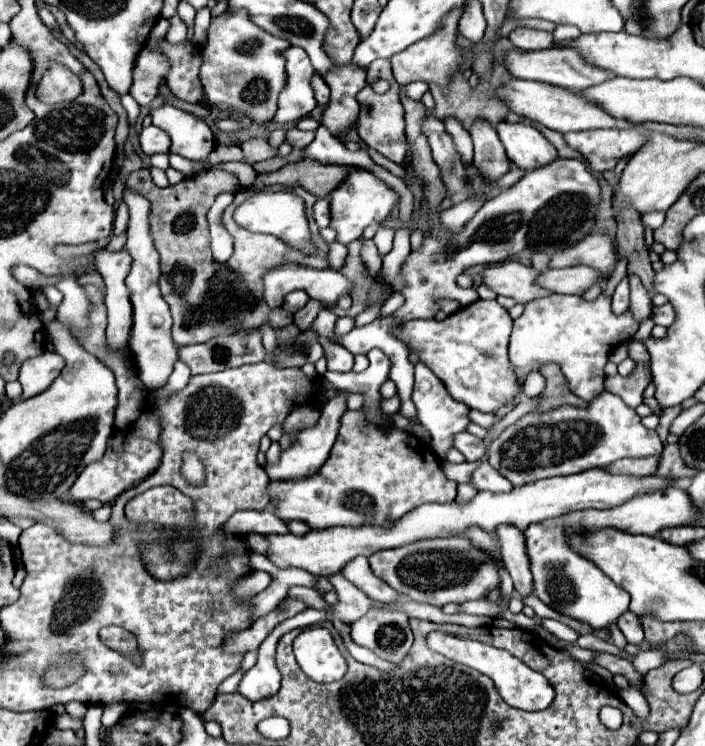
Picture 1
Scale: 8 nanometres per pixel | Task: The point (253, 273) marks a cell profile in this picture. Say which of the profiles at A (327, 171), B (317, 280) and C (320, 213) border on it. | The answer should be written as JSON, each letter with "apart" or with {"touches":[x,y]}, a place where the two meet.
{"A":{"touches":[305,190]},"B":{"touches":[288,263]},"C":{"touches":[313,215]}}

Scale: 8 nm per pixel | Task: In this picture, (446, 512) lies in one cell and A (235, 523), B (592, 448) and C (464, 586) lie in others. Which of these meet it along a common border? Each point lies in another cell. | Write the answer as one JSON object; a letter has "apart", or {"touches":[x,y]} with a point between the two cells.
{"A":{"touches":[277,534]},"B":{"touches":[559,475]},"C":{"touches":[414,542]}}

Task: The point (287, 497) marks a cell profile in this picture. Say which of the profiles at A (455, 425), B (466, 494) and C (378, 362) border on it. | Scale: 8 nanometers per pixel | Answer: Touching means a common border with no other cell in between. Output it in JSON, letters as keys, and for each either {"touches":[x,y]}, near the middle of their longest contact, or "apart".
{"A":{"touches":[435,452]},"B":{"touches":[456,491]},"C":{"touches":[368,413]}}

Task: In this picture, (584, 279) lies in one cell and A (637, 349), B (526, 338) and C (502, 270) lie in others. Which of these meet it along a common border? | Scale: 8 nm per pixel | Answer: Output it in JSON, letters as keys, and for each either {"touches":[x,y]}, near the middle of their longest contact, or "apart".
{"A":"apart","B":{"touches":[566,294]},"C":{"touches":[541,286]}}

